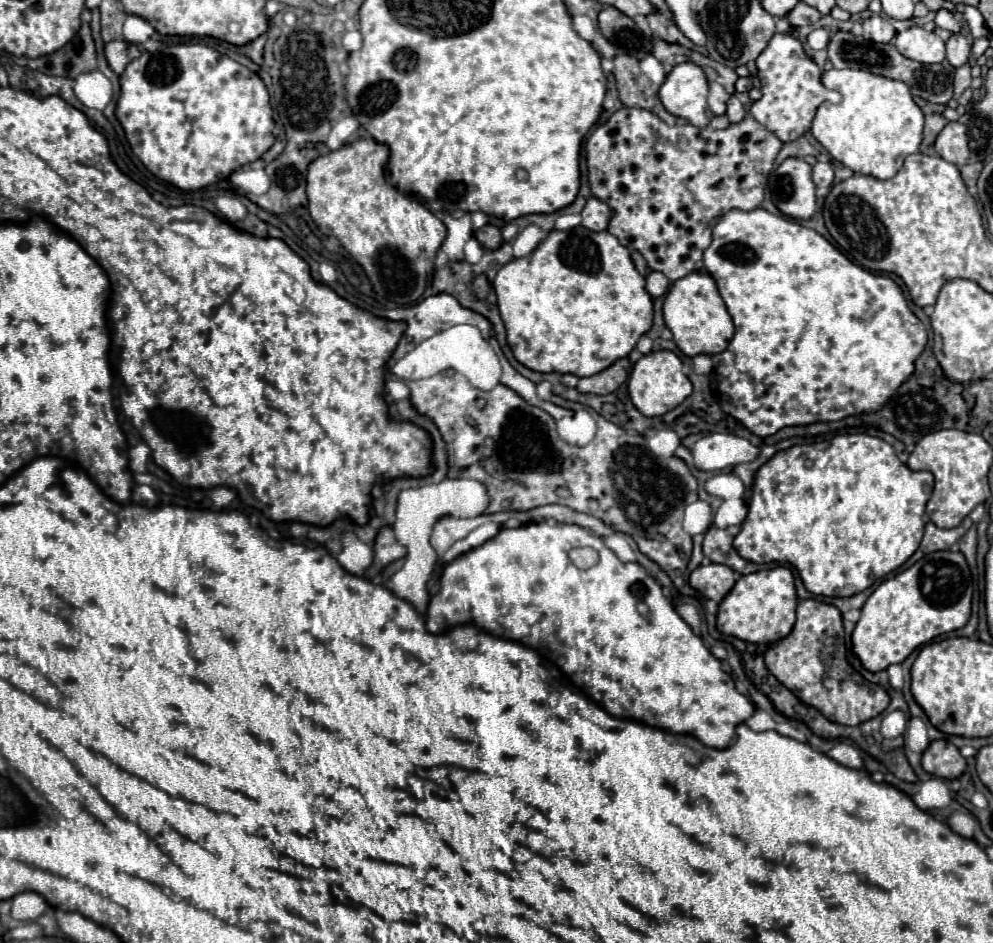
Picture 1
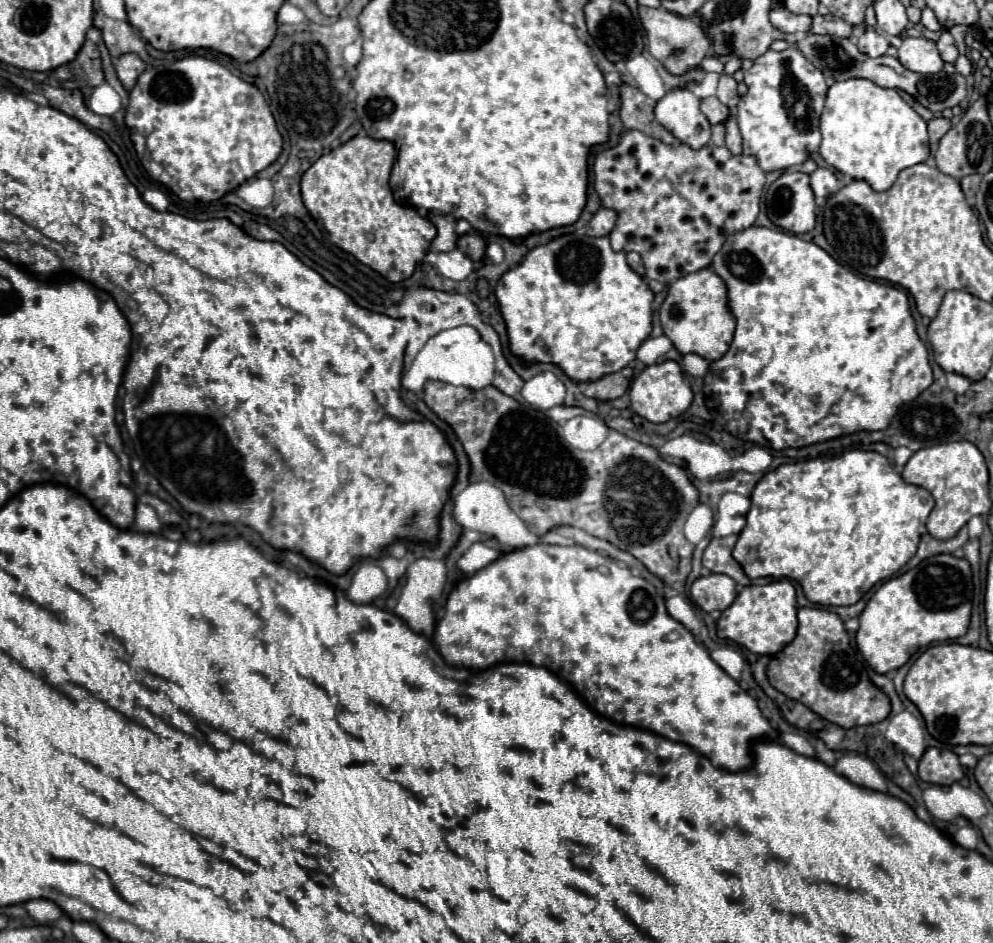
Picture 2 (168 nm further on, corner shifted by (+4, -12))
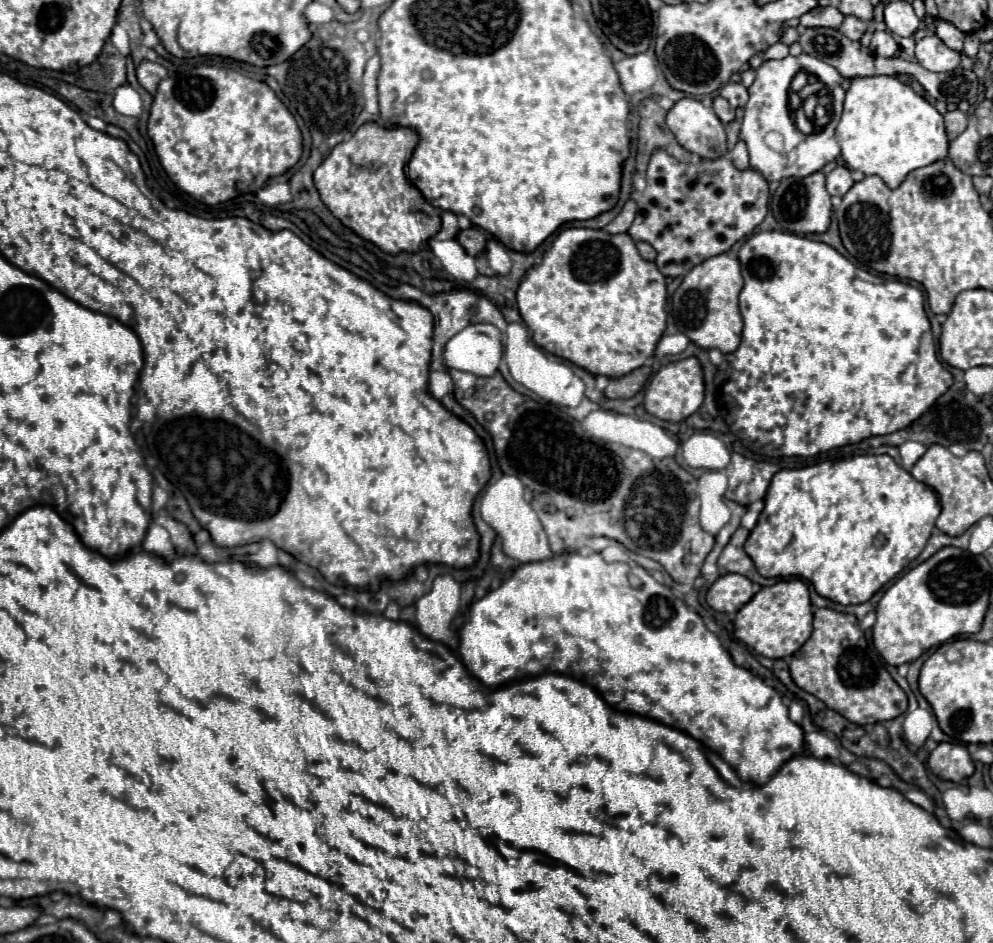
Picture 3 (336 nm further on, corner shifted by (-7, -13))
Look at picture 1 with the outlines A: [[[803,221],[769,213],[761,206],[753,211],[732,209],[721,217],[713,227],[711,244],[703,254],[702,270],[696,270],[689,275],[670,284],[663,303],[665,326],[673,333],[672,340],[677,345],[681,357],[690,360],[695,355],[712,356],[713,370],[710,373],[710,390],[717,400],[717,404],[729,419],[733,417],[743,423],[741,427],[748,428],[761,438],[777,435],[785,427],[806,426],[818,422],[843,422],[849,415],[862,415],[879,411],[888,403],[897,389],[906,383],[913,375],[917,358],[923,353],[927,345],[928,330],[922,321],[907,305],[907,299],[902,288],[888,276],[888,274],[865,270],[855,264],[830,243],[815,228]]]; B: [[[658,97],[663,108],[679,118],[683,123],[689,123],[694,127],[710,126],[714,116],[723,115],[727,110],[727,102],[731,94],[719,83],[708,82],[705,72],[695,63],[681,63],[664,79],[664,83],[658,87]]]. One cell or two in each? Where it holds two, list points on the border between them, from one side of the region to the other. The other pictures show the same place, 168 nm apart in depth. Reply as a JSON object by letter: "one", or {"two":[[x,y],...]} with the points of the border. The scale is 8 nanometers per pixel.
{"A":{"two":[[703,269],[716,283],[734,324],[734,333],[727,346],[711,355]]},"B":{"two":[[709,82],[706,102],[713,116]]}}

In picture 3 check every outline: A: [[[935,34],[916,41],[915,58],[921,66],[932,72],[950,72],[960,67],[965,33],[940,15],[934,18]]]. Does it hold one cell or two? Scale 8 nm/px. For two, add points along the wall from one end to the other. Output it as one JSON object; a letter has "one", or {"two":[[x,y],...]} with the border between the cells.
{"A":{"two":[[934,34],[949,47],[956,49],[960,53]]}}

